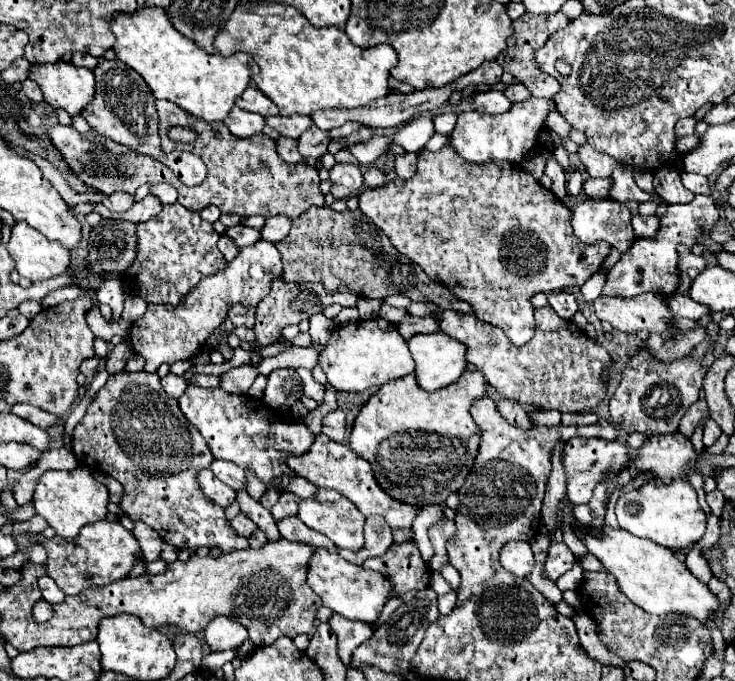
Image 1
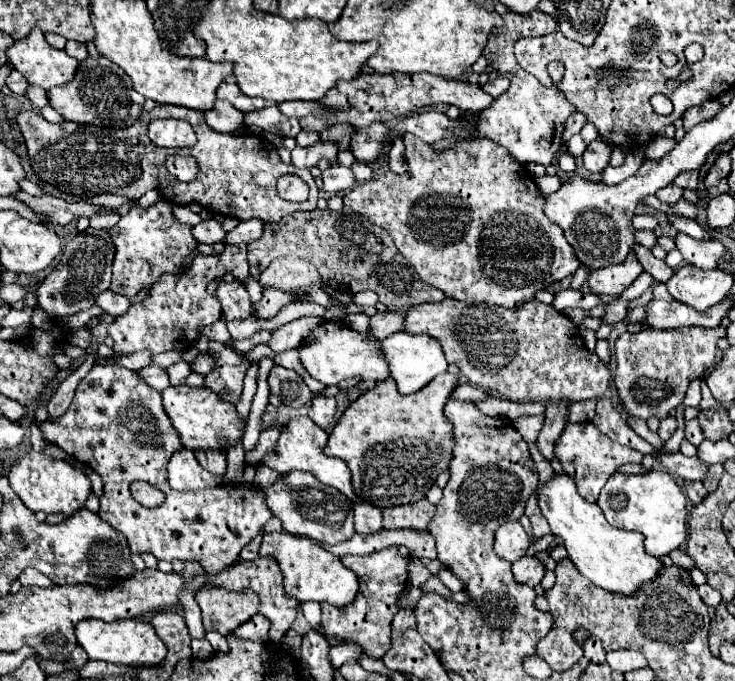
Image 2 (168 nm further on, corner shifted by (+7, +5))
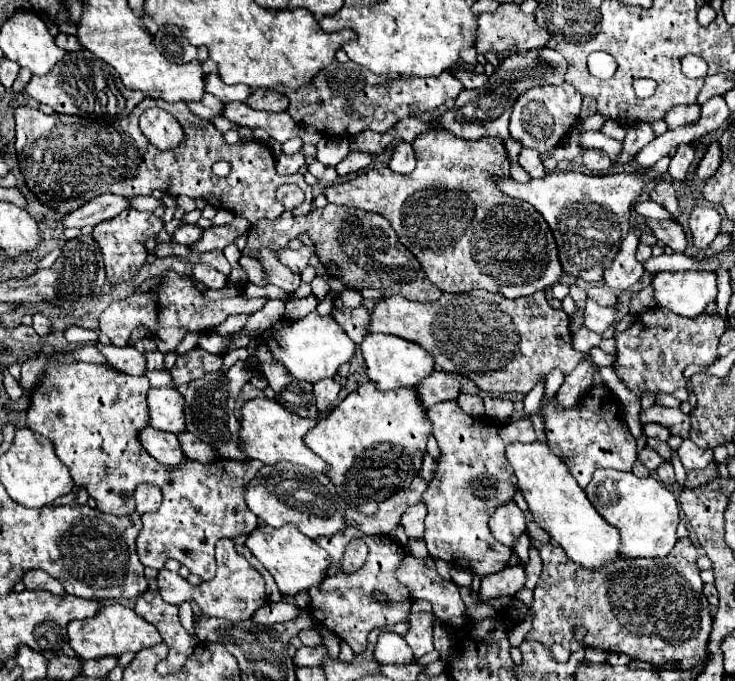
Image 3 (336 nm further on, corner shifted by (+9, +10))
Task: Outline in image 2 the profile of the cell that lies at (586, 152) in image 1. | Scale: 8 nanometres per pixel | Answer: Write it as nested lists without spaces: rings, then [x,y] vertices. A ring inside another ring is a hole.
[[[603,139],[591,141],[587,151],[583,153],[583,165],[585,165],[585,169],[591,171],[591,173],[601,173],[609,165],[611,149],[613,149],[613,145],[603,141]]]

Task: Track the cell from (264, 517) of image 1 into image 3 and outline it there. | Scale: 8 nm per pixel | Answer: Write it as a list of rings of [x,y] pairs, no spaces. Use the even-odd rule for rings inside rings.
[[[285,524],[281,528],[257,528],[247,538],[245,546],[253,552],[253,556],[271,572],[283,596],[297,596],[299,592],[307,592],[313,586],[323,582],[325,572],[331,568],[329,554],[317,546],[315,540],[303,536],[299,528],[293,524]]]

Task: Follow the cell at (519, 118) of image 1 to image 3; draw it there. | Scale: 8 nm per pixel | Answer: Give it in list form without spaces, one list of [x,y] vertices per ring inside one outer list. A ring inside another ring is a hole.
[[[545,84],[545,86],[529,88],[513,104],[513,112],[509,120],[511,138],[521,142],[523,148],[533,148],[541,154],[553,150],[557,142],[569,132],[569,128],[577,122],[581,98],[583,96],[571,84],[559,84],[559,86]]]

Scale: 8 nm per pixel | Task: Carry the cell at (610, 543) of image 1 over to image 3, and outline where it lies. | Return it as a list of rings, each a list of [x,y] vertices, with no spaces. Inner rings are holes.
[[[537,440],[531,444],[509,444],[505,456],[515,470],[519,480],[517,484],[529,504],[533,520],[567,552],[573,562],[595,572],[607,566],[607,562],[623,558],[619,556],[619,530],[613,524],[607,524],[603,516],[599,516],[599,512],[587,500],[585,490],[579,488],[579,484],[573,480],[565,462],[557,458],[547,444]]]

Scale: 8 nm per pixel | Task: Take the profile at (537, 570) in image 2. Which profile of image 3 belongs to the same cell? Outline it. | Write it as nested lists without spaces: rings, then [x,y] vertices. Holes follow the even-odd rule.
[[[523,564],[507,566],[505,570],[493,576],[485,576],[481,580],[481,602],[487,602],[489,598],[495,598],[495,596],[513,596],[525,586],[525,580],[527,576],[525,576]]]

